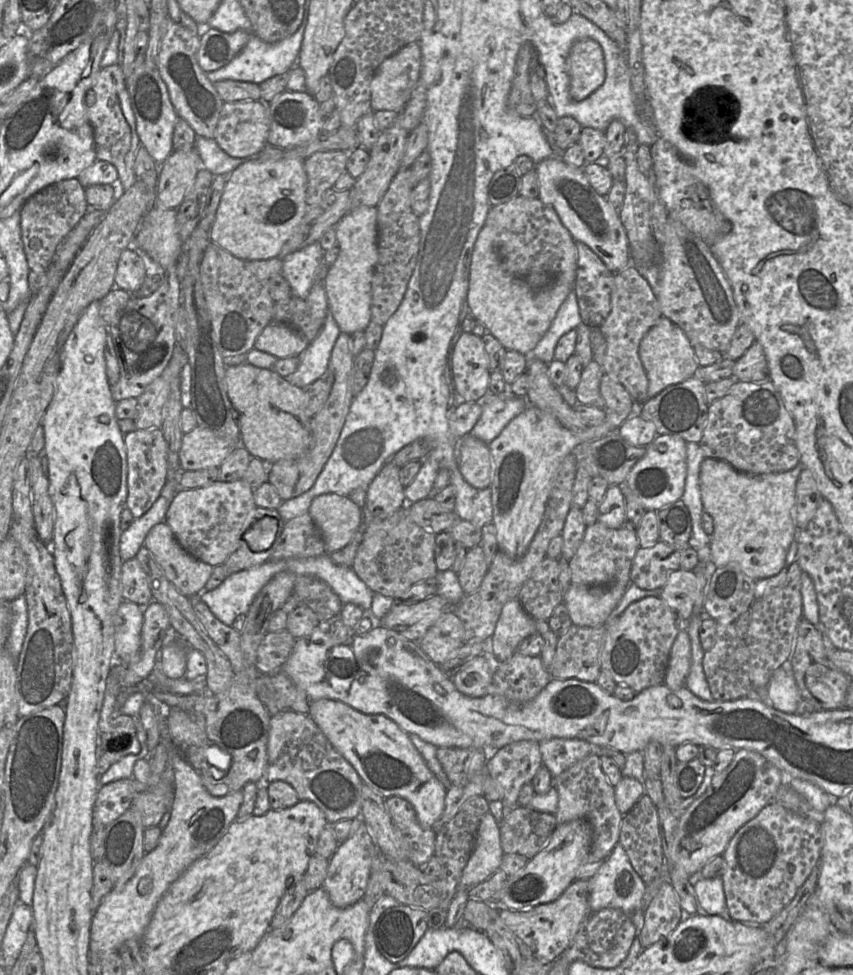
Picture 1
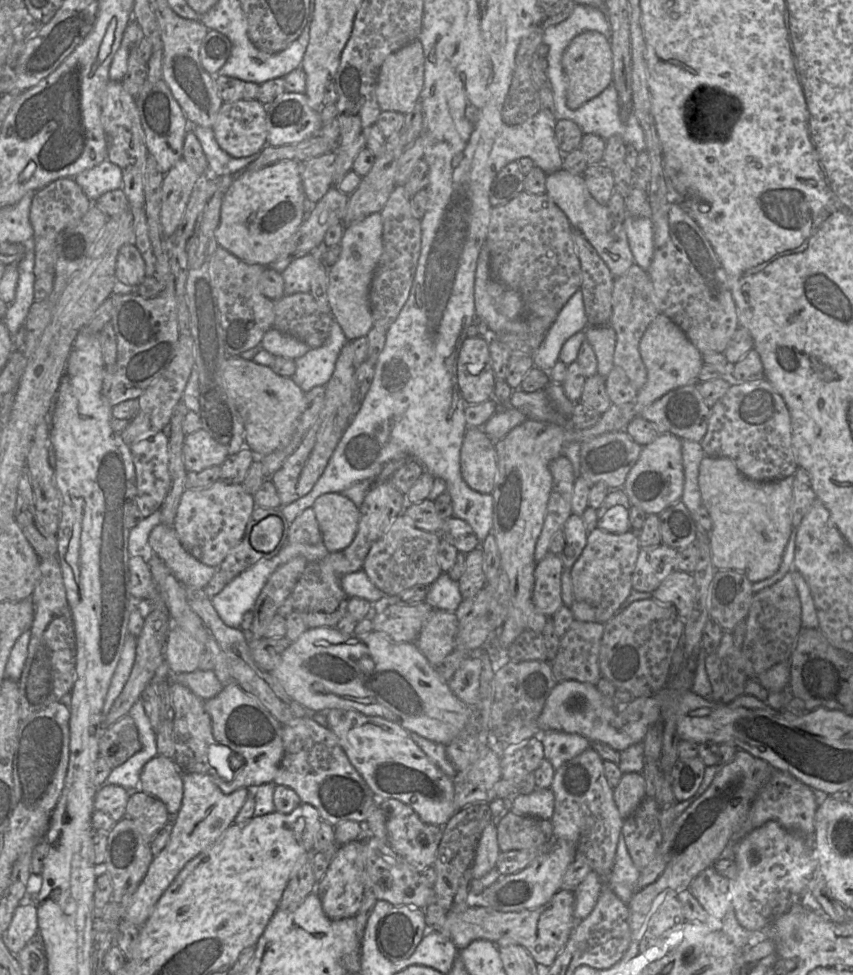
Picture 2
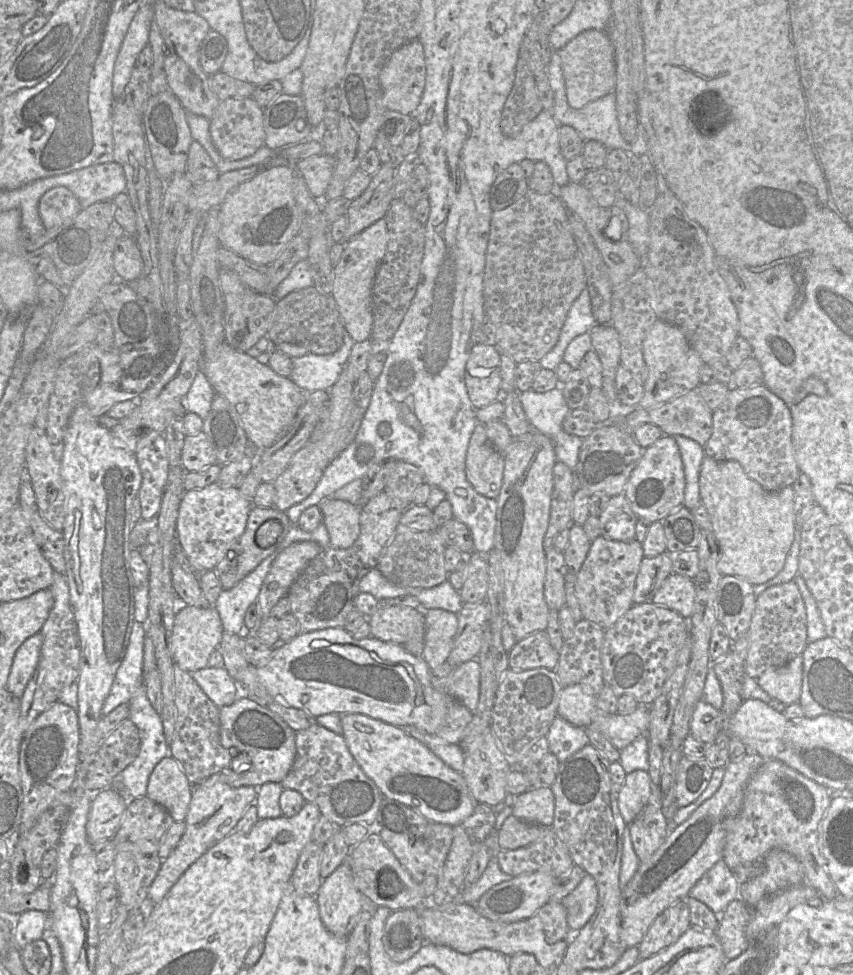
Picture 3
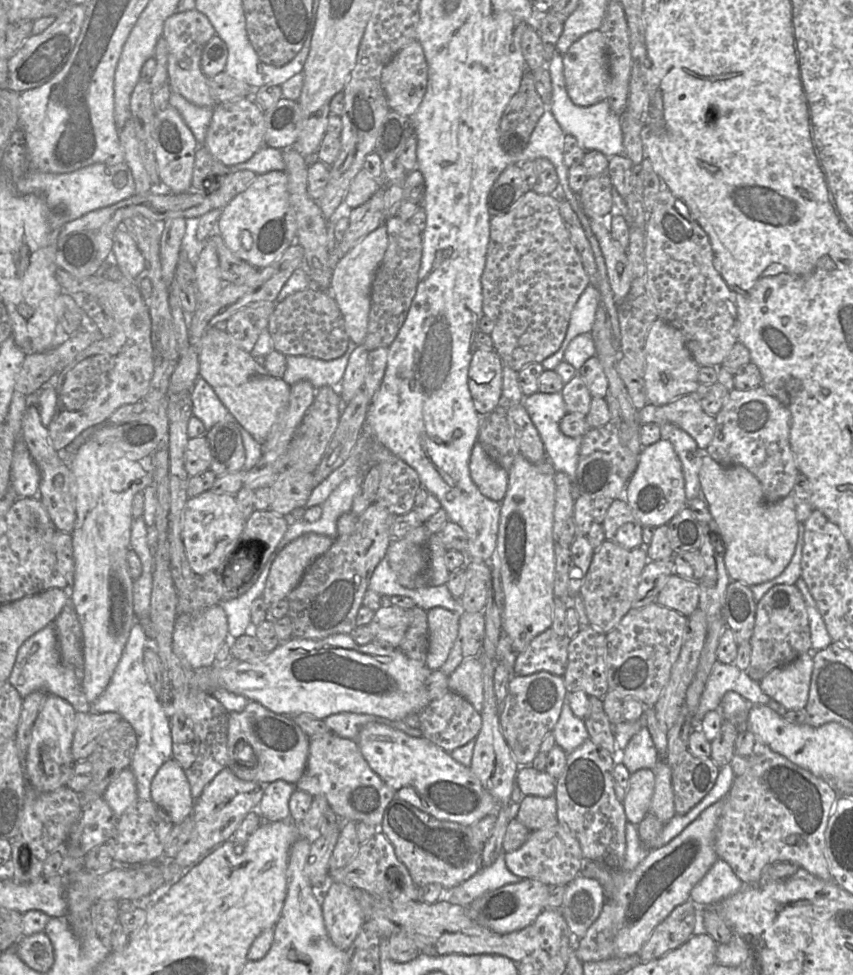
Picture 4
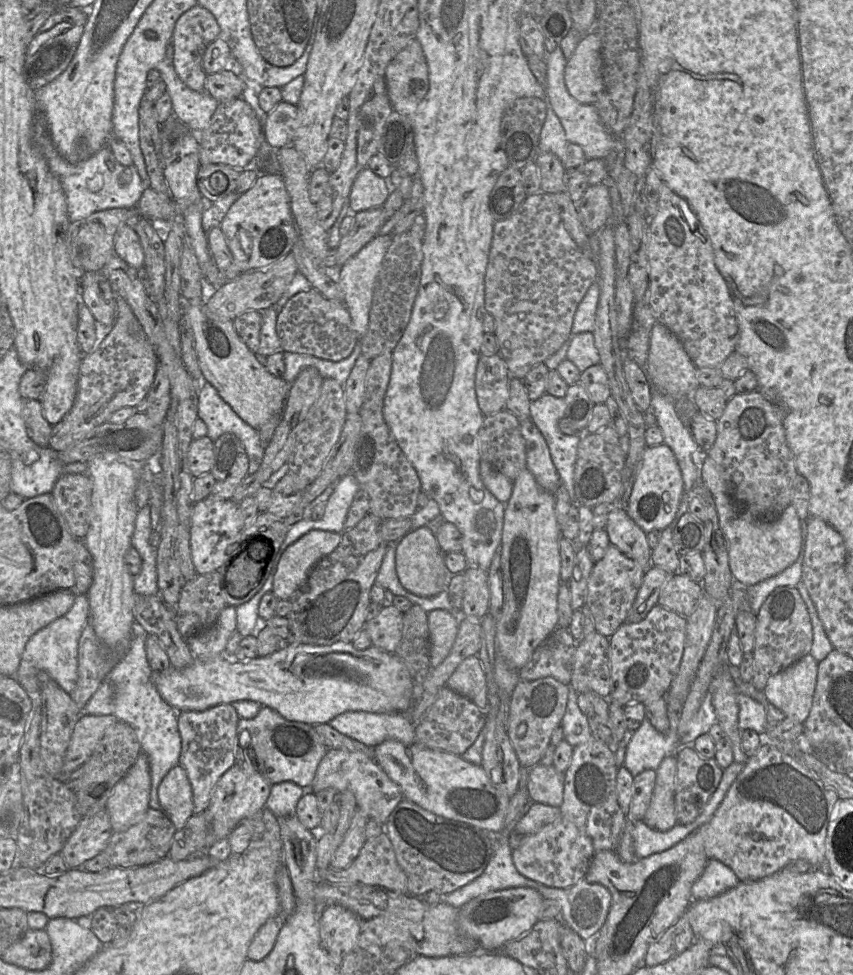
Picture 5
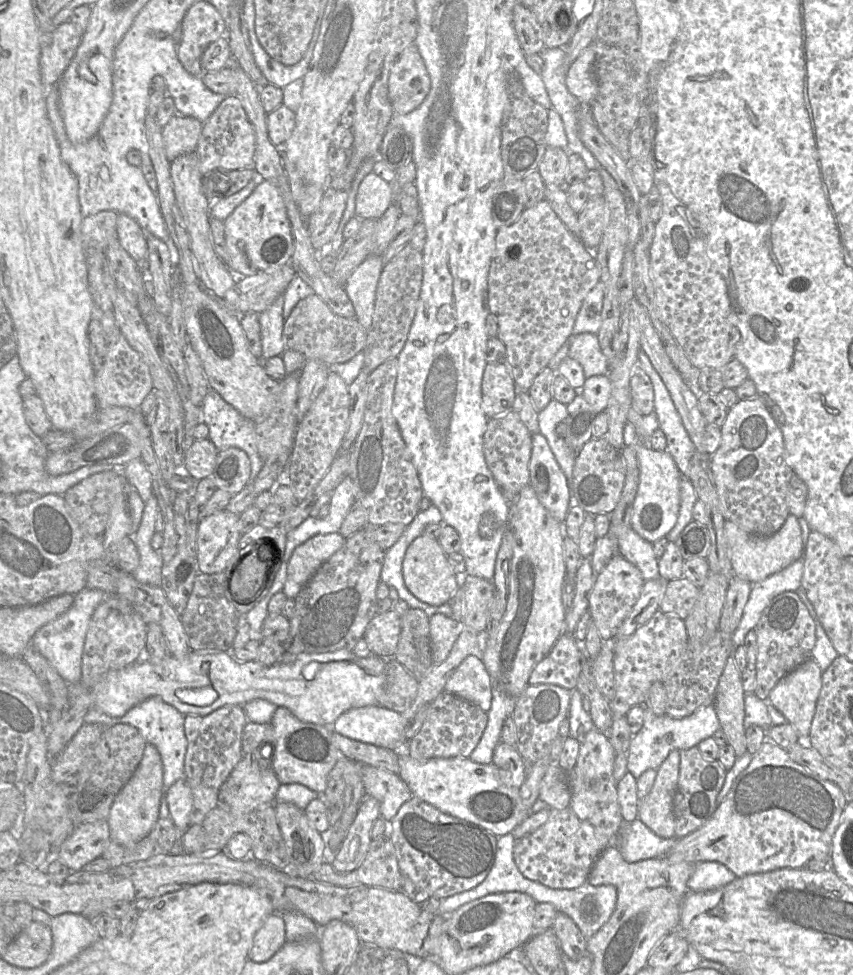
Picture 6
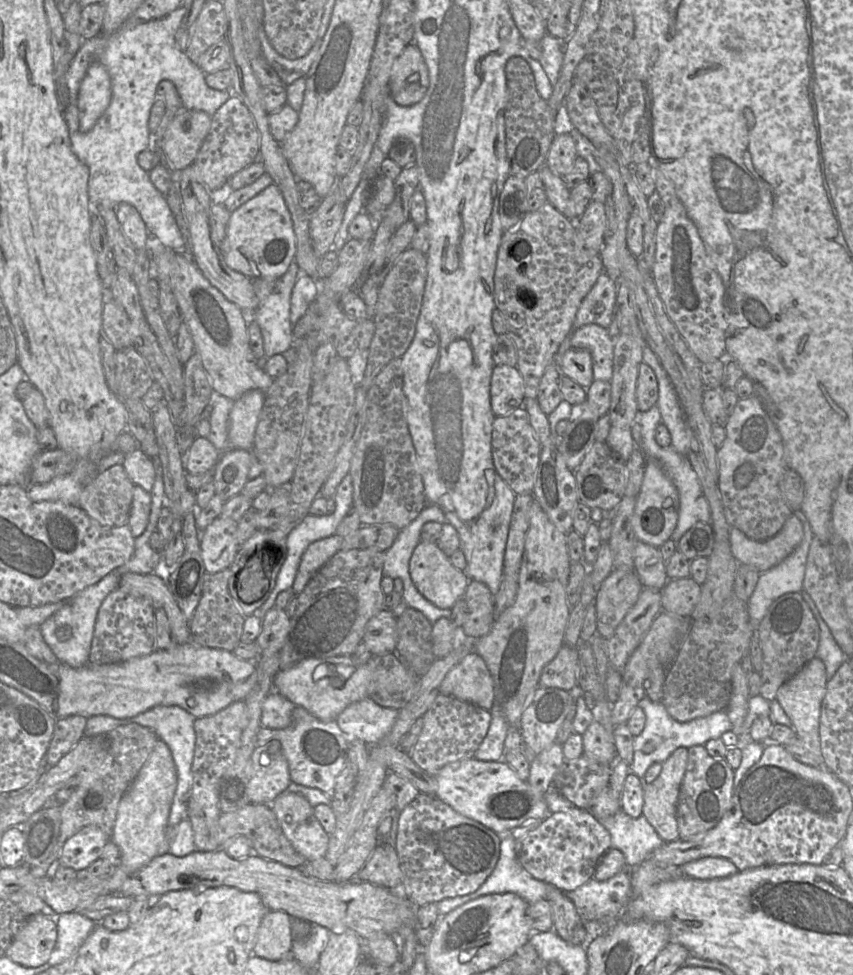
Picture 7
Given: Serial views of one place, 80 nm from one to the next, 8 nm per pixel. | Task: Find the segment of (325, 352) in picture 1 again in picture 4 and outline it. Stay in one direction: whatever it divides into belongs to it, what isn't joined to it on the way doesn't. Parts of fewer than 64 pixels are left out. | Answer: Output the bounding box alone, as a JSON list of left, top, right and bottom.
[282,339,358,390]

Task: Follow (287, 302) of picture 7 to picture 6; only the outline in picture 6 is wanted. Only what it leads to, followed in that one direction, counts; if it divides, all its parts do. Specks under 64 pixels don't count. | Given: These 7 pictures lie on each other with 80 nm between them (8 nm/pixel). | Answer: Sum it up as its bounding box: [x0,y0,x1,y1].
[259,295,286,358]

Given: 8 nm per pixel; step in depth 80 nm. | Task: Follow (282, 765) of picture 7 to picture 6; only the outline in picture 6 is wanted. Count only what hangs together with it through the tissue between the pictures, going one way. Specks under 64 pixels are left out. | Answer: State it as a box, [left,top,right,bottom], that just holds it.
[219,743,279,813]

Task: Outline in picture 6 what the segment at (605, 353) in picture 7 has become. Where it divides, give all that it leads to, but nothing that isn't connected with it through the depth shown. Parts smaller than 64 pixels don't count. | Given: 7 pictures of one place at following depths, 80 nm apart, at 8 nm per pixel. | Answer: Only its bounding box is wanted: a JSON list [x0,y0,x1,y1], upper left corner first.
[568,334,609,377]

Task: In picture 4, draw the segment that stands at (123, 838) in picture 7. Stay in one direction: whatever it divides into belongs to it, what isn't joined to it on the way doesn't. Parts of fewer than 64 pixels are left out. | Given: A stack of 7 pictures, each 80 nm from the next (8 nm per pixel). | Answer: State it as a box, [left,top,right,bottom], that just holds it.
[103,768,138,817]

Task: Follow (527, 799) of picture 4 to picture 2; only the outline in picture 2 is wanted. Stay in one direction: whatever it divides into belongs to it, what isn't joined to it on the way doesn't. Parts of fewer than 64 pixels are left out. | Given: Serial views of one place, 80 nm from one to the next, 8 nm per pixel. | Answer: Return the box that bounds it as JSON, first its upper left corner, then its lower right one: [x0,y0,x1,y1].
[512,788,555,819]

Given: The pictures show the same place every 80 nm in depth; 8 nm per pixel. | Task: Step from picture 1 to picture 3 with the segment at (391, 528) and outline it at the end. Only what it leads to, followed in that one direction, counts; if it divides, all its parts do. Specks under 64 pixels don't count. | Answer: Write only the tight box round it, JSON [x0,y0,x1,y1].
[376,524,448,588]

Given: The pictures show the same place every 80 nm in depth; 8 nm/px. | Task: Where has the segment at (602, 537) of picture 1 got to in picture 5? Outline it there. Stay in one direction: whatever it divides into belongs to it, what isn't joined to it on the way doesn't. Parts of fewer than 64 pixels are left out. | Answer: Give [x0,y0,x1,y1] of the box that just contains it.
[586,545,645,638]

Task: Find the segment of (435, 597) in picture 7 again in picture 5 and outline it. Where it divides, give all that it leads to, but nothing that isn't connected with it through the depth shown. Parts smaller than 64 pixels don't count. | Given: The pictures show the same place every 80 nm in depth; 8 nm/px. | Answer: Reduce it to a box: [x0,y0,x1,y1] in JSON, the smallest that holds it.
[395,526,452,597]

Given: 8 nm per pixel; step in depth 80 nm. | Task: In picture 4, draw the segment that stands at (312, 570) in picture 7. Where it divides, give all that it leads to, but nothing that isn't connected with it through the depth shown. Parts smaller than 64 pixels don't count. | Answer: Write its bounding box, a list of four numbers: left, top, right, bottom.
[261,533,333,608]

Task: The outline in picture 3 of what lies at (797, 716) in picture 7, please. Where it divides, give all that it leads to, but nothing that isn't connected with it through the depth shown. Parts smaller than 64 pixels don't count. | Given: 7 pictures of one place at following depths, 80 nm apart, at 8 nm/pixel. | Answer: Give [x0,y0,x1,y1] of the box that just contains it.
[758,656,802,706]

